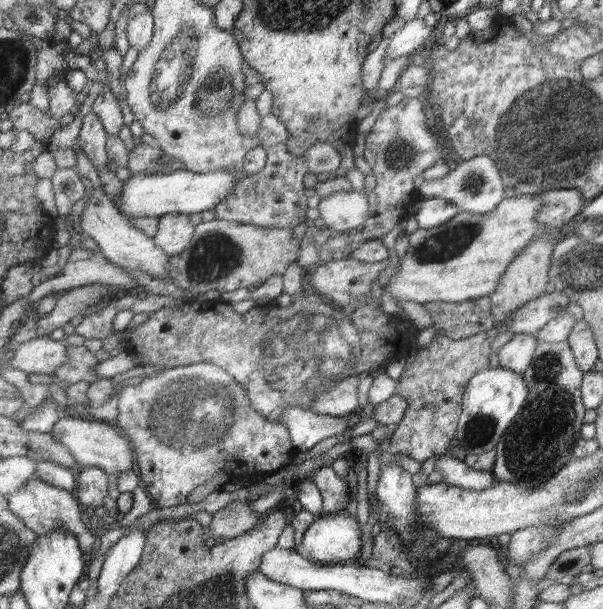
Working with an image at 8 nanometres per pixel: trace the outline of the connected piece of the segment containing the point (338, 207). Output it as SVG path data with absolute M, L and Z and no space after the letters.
M337 192L321 199L318 207L328 232L357 232L369 218L368 195Z

